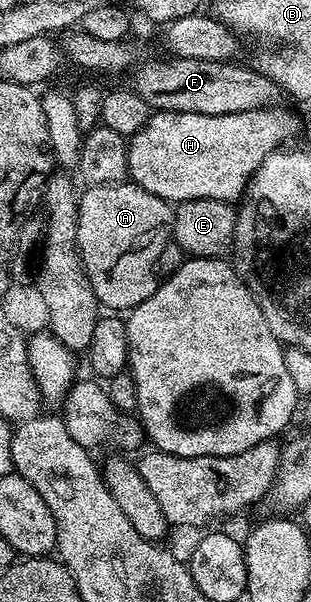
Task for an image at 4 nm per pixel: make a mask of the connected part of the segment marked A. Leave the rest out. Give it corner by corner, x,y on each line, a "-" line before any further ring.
126,180
123,182
116,182
115,184
107,184
106,186
91,186
84,191
79,198
78,204
78,252
81,254
82,266
85,269
86,276
89,277
91,288
94,289
95,296
97,297
100,305
107,308
110,306
110,311
113,312
128,312
137,306
143,300
150,298
155,291
157,291
159,285
159,271
157,269
157,257
159,252
163,252
163,244
167,244
171,241
171,235
173,232
173,211
174,207
165,199
155,196
151,192
147,192
143,187
138,186
136,182
132,180

